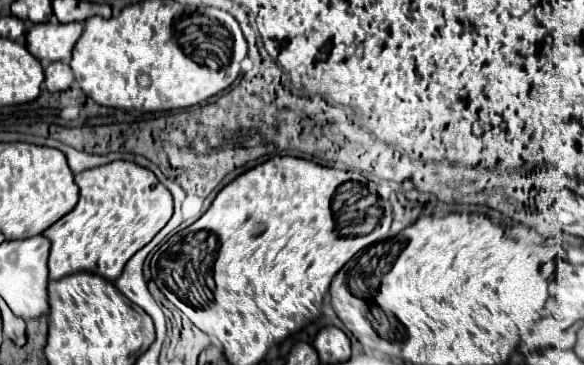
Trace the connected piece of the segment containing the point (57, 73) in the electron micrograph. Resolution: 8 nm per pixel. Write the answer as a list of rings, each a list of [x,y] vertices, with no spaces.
[[[66,62],[48,64],[48,68],[44,70],[44,78],[46,78],[46,88],[50,92],[62,92],[62,90],[70,88],[70,84],[74,80],[72,70]]]

